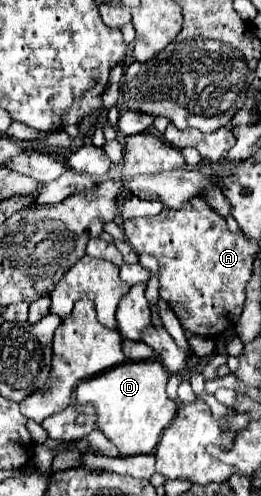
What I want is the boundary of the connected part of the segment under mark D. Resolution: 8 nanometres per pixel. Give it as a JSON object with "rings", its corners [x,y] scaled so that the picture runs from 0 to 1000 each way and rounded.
{"rings":[[[494,730],[494,734],[456,734],[448,742],[425,742],[418,750],[364,758],[349,766],[310,770],[287,782],[287,823],[295,823],[295,847],[287,855],[326,855],[326,827],[341,819],[364,823],[364,863],[402,875],[456,907],[464,919],[517,919],[517,915],[579,915],[617,883],[617,871],[655,855],[663,839],[678,835],[678,815],[655,810],[632,794],[632,774],[648,758],[632,758],[632,742],[602,730]]]}

